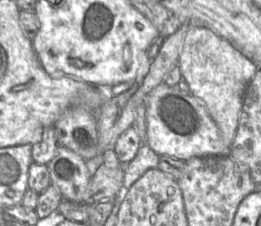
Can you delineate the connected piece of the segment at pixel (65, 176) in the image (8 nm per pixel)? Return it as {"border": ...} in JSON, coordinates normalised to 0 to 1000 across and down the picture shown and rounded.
{"border":[[[222,637],[211,686],[180,739],[192,805],[230,841],[241,881],[291,898],[337,898],[337,819],[352,765],[326,704]]]}

